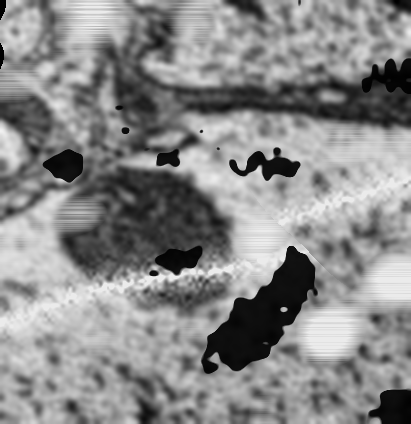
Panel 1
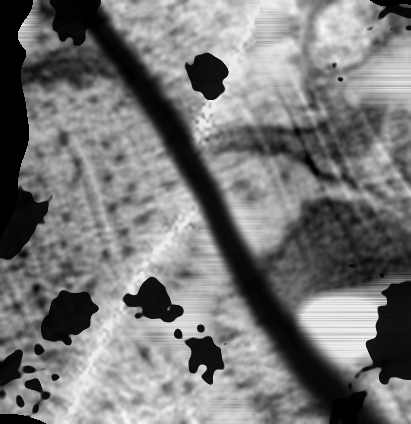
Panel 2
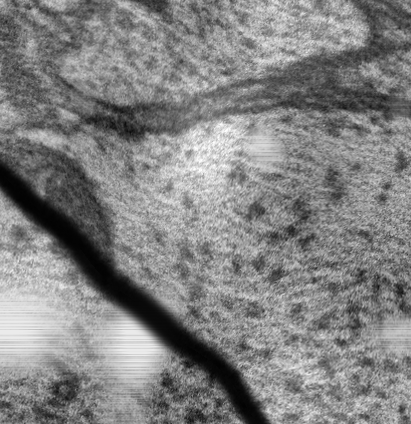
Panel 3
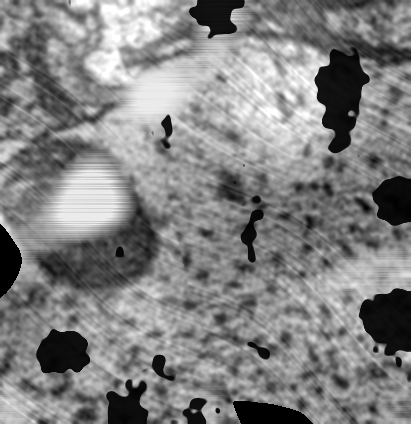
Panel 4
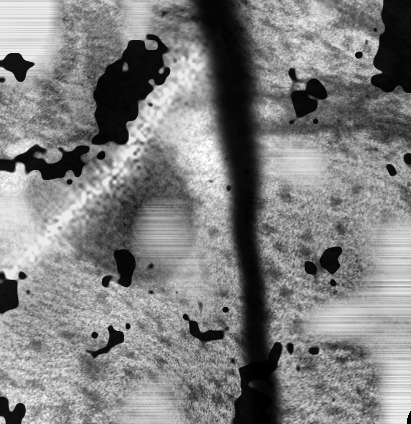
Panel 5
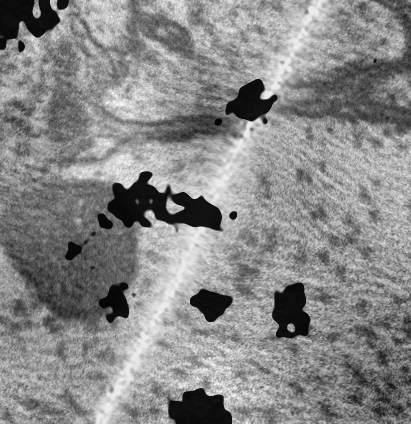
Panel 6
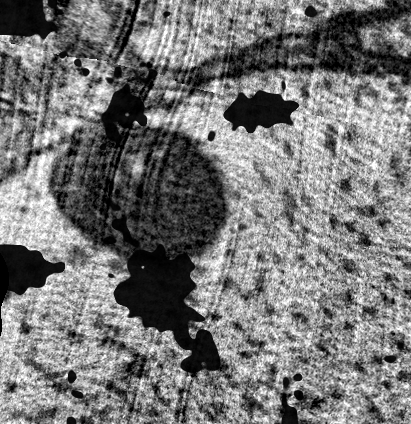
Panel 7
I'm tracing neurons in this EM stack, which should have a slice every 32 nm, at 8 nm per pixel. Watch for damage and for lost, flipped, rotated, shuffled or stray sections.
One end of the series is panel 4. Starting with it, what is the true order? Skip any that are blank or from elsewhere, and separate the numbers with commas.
4, 7, 3, 6, 1, 2, 5

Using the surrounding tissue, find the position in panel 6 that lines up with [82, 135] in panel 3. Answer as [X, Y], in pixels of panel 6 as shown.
[116, 155]

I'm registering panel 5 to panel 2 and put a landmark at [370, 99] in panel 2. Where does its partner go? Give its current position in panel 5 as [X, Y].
[107, 38]

